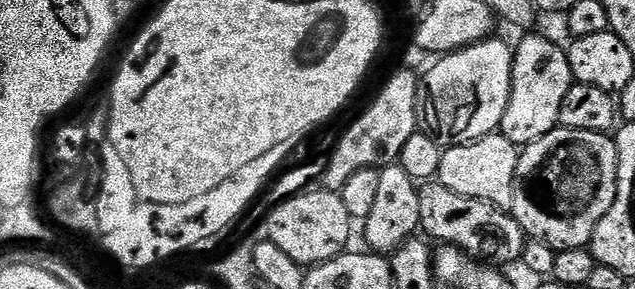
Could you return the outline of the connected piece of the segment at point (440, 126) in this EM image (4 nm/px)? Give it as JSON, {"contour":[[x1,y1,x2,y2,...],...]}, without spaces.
{"contour":[[490,38,487,40,480,40,477,44,473,44,470,48,463,48,460,52,450,52,442,55,441,60,433,69,430,70,426,76,420,81,417,90,417,123,420,131,426,132,436,144,441,145,442,149,454,148,460,144,470,144,473,140,482,140,485,136,494,135,500,129,501,119,507,110,507,102,511,94,511,74,513,73,513,48,510,45,505,45,503,41,498,38]]}

